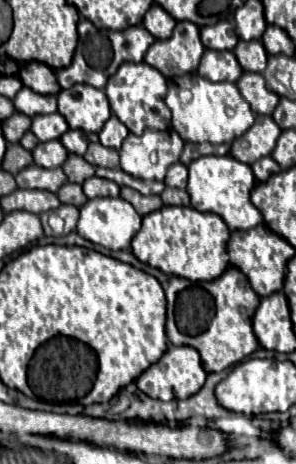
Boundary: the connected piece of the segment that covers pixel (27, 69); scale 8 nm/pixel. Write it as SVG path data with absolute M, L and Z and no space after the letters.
M37 61L23 65L19 71L19 79L23 81L25 87L29 87L41 95L57 95L61 91L55 71L43 63L37 63Z

